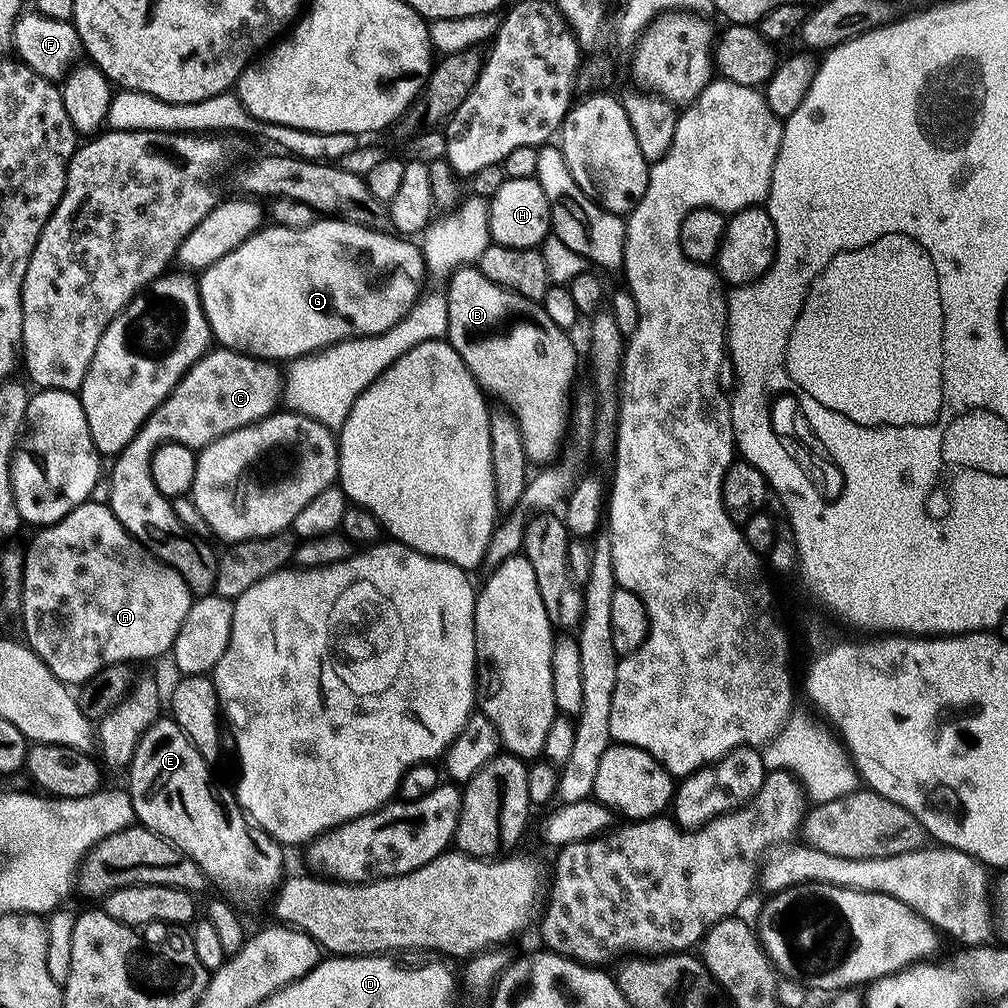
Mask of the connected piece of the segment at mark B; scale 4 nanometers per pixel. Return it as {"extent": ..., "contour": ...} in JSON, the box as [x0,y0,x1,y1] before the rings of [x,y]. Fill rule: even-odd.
{"extent":[446,267,576,466],"contour":[[[479,267],[456,269],[448,277],[446,287],[448,343],[454,350],[458,350],[462,362],[466,362],[481,392],[489,397],[497,396],[500,399],[497,401],[512,412],[521,430],[522,446],[525,447],[527,459],[533,465],[536,463],[536,466],[551,465],[564,444],[564,435],[570,432],[570,417],[574,412],[572,383],[576,380],[576,348],[568,337],[571,335],[565,329],[554,326],[546,310],[537,301],[528,300],[517,292],[490,282],[490,278],[486,278]]]}

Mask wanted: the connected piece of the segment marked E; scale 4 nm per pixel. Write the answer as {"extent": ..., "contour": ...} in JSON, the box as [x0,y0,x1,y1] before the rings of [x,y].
{"extent":[126,718,285,900],"contour":[[[161,718],[148,727],[146,734],[142,734],[134,750],[132,763],[126,769],[128,775],[126,795],[132,800],[139,827],[149,828],[154,834],[166,838],[166,842],[182,850],[182,854],[191,858],[211,883],[213,880],[222,891],[229,892],[224,894],[229,897],[237,896],[240,900],[256,900],[264,895],[267,897],[285,875],[285,849],[277,844],[273,836],[266,834],[249,821],[241,810],[240,803],[236,801],[235,791],[231,787],[223,788],[212,777],[212,772],[213,765],[202,758],[194,742],[186,738],[186,734],[175,720]]]}

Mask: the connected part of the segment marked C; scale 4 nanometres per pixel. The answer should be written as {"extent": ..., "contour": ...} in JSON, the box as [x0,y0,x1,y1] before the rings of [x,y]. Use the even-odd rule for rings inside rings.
{"extent":[106,346,286,597],"contour":[[[223,346],[213,347],[205,352],[204,357],[194,366],[190,366],[190,370],[181,378],[171,395],[156,408],[138,434],[111,461],[112,473],[109,476],[107,473],[106,476],[106,484],[108,480],[106,503],[109,510],[147,552],[151,552],[156,559],[173,568],[178,574],[182,574],[193,597],[207,596],[215,589],[218,552],[211,548],[208,540],[199,540],[197,536],[190,534],[190,530],[186,530],[186,526],[182,526],[182,522],[178,522],[178,514],[174,514],[172,509],[172,500],[163,496],[158,486],[154,486],[154,478],[150,474],[152,456],[163,444],[181,444],[199,450],[212,440],[222,438],[234,430],[244,428],[248,424],[256,424],[264,417],[271,416],[281,407],[286,387],[285,373],[281,369],[279,372],[275,367],[277,365],[271,360],[263,360]]]}

